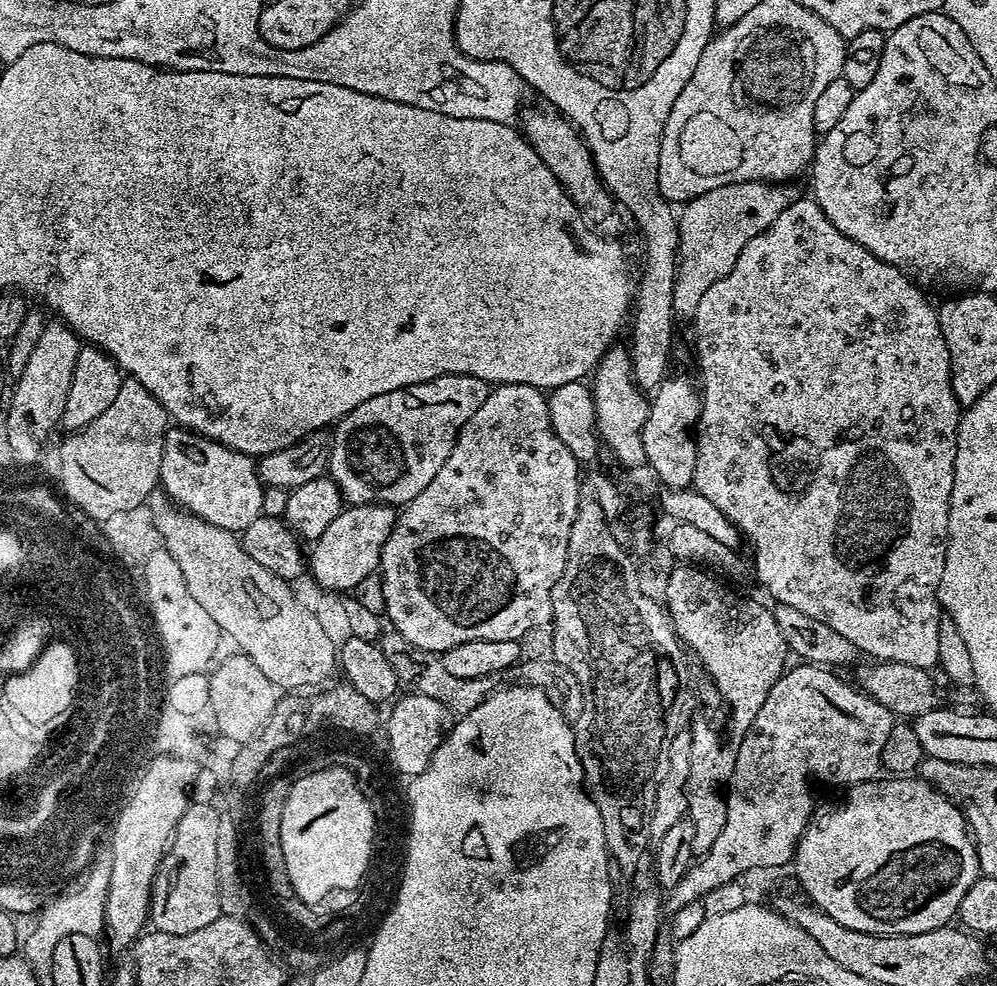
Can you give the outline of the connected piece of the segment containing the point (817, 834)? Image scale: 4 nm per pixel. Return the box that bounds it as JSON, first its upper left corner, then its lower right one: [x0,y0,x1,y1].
[794,778,981,936]

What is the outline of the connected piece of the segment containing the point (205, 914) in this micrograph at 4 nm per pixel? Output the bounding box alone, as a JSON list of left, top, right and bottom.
[150,803,222,934]

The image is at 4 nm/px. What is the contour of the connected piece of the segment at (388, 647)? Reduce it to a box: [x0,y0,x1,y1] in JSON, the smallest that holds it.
[378,630,498,717]

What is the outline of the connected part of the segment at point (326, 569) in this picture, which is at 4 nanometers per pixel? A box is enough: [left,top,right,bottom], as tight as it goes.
[306,504,397,592]

